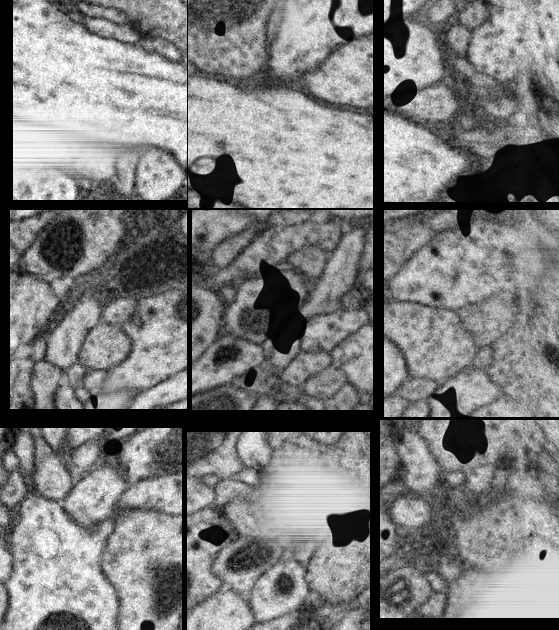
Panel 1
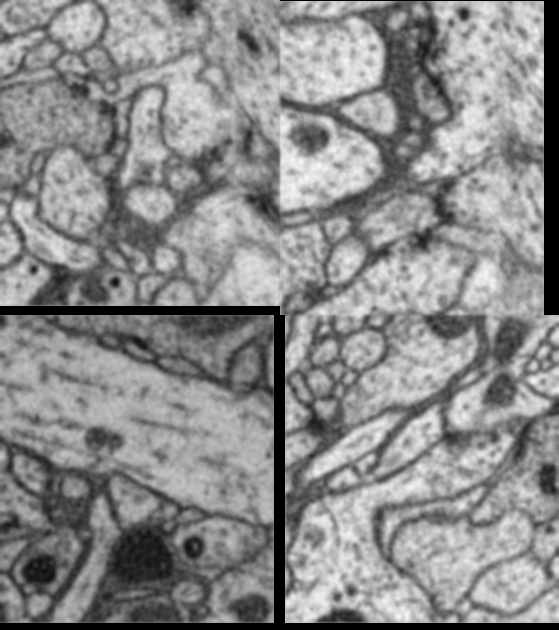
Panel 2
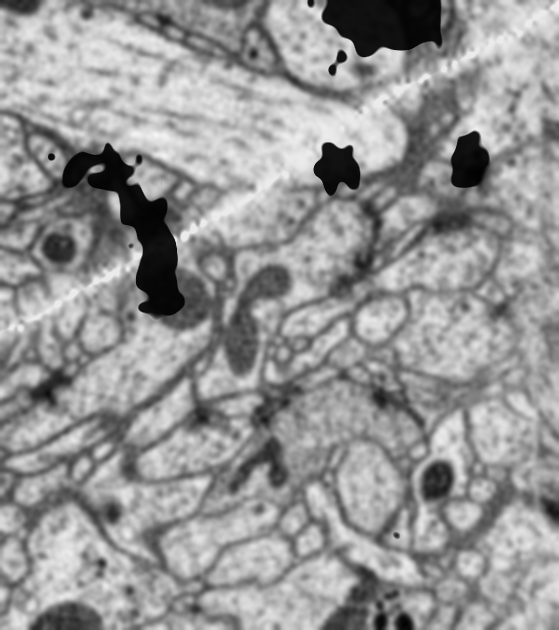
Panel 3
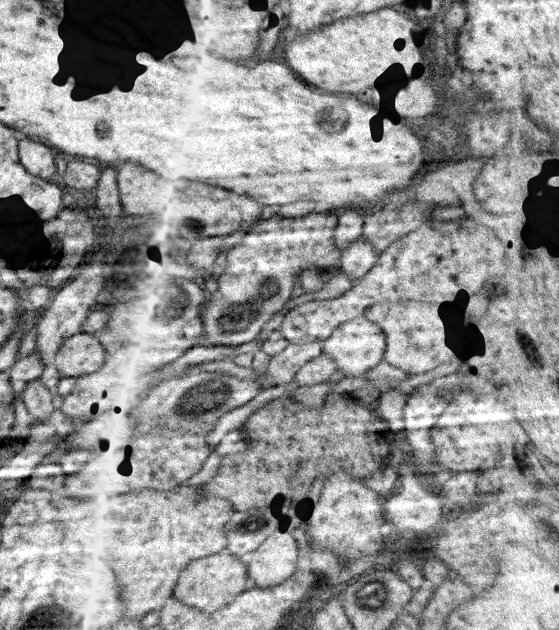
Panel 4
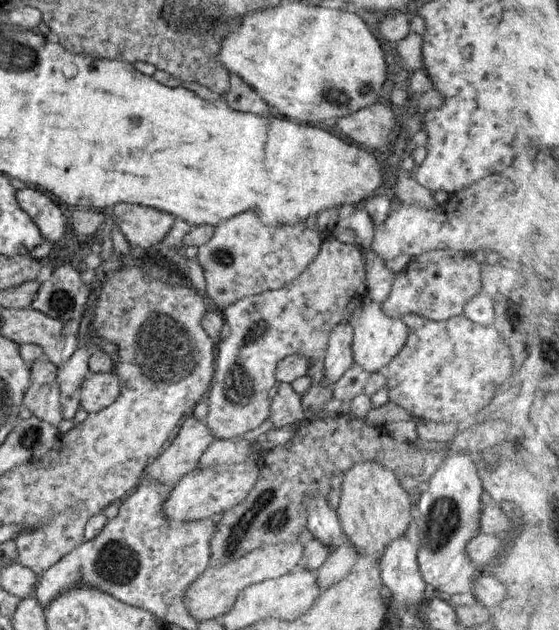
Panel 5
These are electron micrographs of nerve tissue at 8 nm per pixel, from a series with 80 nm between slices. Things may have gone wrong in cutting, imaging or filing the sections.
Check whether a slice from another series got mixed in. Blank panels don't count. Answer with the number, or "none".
none

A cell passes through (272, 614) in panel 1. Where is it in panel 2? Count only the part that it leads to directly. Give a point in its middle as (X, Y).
(6, 243)

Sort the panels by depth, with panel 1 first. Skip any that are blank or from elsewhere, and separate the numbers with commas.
1, 4, 2, 3, 5

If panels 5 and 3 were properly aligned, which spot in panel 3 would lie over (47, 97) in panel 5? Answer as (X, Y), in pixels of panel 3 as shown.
(59, 44)

